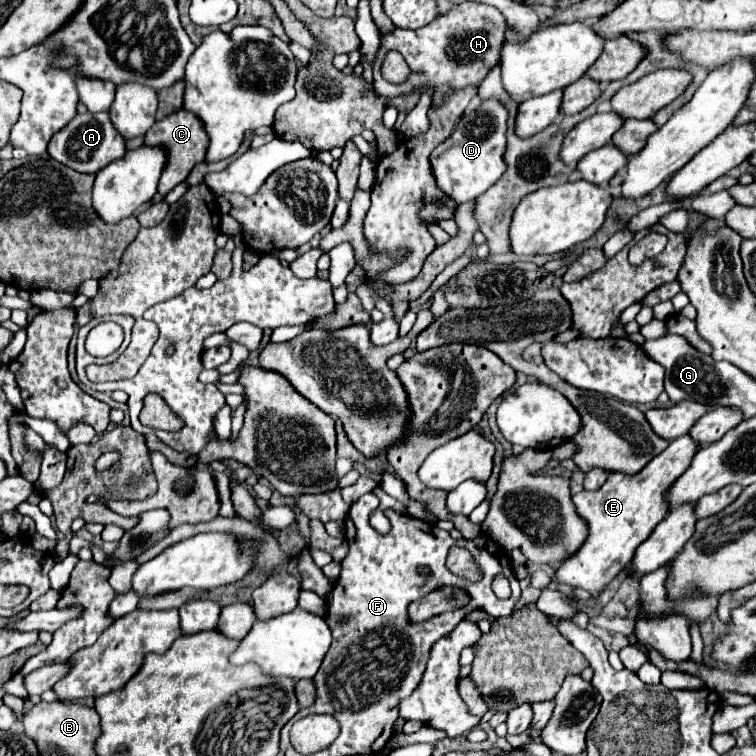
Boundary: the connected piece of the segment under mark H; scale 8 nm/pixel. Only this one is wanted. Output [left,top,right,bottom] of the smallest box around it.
[372,2,506,106]

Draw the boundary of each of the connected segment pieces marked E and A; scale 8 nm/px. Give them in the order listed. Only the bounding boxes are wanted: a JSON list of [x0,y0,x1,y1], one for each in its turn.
[[556,436,698,600],[48,112,126,174]]

